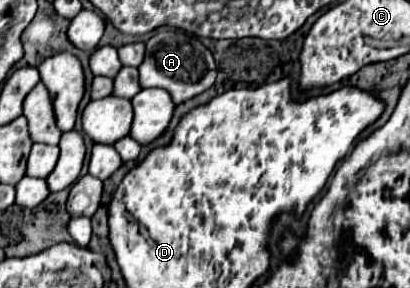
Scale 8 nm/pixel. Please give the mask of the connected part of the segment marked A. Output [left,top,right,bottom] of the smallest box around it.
[138,29,216,105]

